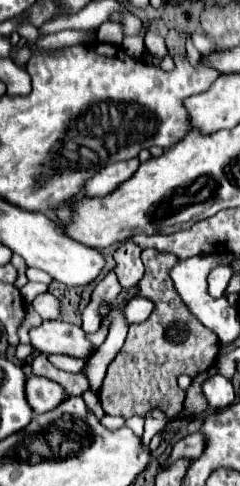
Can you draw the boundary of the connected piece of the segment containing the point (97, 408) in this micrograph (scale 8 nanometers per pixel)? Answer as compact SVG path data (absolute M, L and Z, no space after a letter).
M87 390L82 394L82 398L84 399L87 407L95 414L98 419L101 419L104 417L104 415L106 415L102 408L98 394Z

